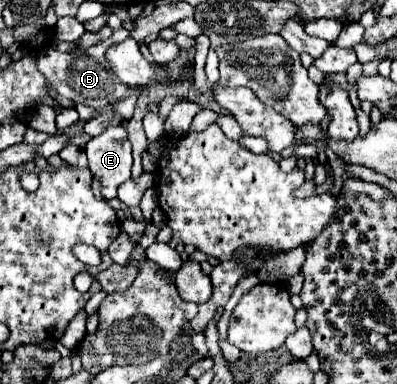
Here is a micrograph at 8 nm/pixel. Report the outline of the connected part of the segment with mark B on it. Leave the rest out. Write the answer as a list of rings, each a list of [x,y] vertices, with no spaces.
[[[119,29],[115,31],[107,41],[103,43],[97,43],[85,51],[77,49],[75,53],[61,53],[61,51],[55,51],[55,49],[47,49],[39,59],[37,59],[37,69],[43,73],[43,77],[47,79],[47,83],[53,87],[53,91],[61,97],[67,97],[71,99],[73,103],[83,103],[83,105],[91,105],[95,109],[101,109],[101,107],[107,107],[107,105],[113,105],[115,101],[119,101],[125,91],[127,91],[127,85],[121,85],[121,81],[115,77],[115,73],[111,71],[107,59],[105,59],[105,53],[111,45],[115,43],[121,43],[129,37],[131,31],[127,29]]]

